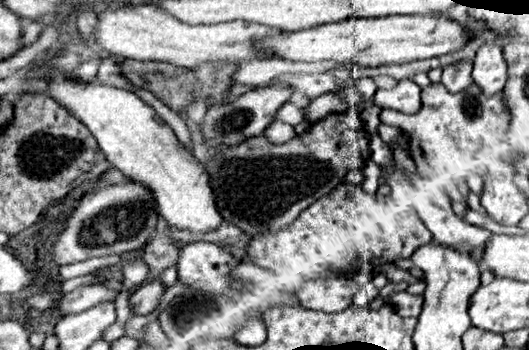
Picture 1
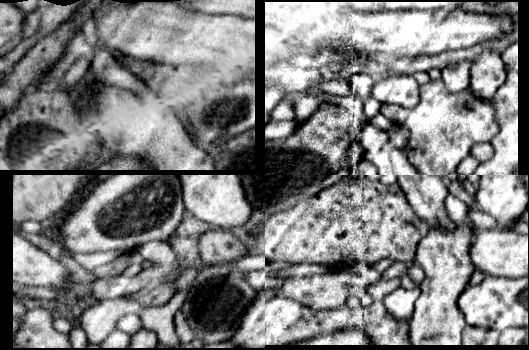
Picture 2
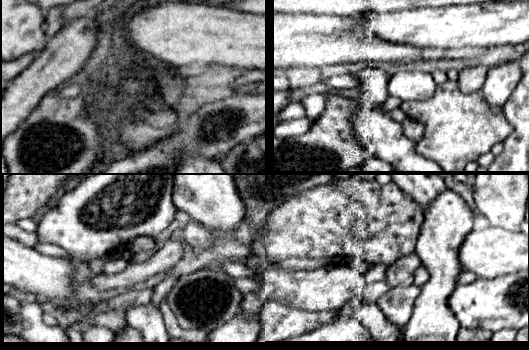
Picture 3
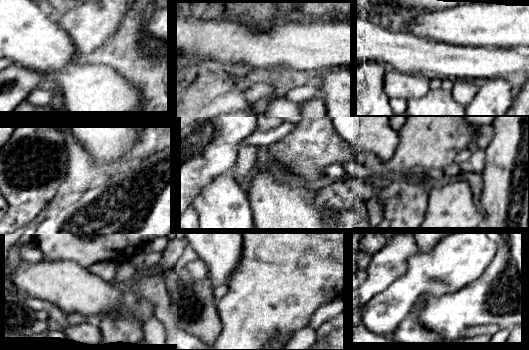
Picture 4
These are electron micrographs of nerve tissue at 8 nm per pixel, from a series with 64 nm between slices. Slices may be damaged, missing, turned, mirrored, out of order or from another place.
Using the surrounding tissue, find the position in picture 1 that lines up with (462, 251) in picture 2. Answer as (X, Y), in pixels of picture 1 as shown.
(466, 255)

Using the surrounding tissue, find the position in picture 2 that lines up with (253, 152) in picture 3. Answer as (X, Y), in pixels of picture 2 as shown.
(246, 147)

